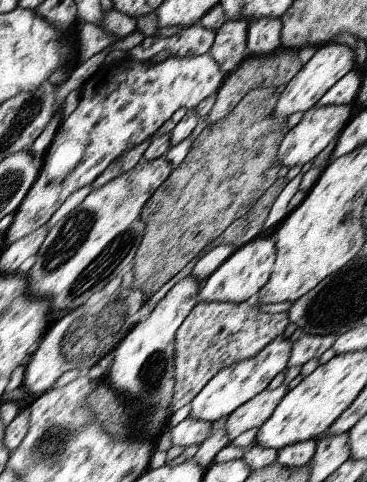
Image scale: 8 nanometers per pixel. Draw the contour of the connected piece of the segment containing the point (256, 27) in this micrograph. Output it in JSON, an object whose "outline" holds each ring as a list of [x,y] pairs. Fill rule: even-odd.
{"outline":[[[261,17],[248,24],[247,54],[261,56],[281,47],[282,22],[275,17]]]}

